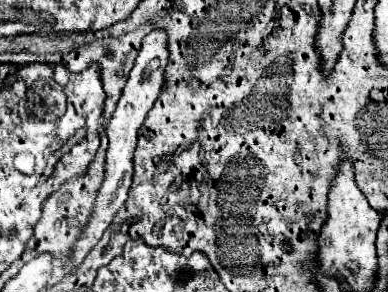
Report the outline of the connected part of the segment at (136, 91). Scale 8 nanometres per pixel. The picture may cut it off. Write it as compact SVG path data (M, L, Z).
M154 29L142 41L142 49L138 53L136 65L130 71L130 77L128 77L128 83L126 83L124 91L122 91L118 107L116 107L116 111L114 111L114 115L112 115L112 119L110 119L110 123L106 127L106 135L110 139L108 153L106 153L106 179L104 179L104 183L102 183L102 187L98 191L96 205L92 209L92 217L90 217L86 229L82 231L82 237L78 239L72 257L66 259L66 263L64 263L66 271L70 271L68 265L78 267L82 263L84 255L96 245L96 241L106 231L106 227L112 223L114 215L118 213L118 209L124 205L124 201L128 197L128 189L130 189L132 173L134 173L132 171L132 153L136 149L138 129L142 127L148 111L152 109L152 105L156 103L156 99L162 93L166 65L168 65L168 33L164 29Z

